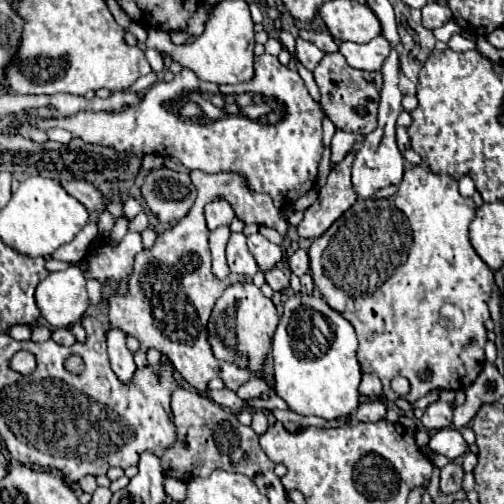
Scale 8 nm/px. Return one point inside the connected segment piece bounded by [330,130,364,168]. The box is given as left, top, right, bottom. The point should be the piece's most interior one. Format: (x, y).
(343, 142)

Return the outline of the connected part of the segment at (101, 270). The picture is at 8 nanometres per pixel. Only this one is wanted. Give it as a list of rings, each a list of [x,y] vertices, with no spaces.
[[[128,232],[120,242],[108,238],[96,238],[86,256],[86,280],[98,280],[100,284],[112,280],[128,280],[132,274],[132,262],[142,250],[142,238],[138,232]]]

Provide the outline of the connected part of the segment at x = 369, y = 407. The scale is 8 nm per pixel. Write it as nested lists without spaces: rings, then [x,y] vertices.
[[[377,400],[370,404],[360,404],[356,409],[355,416],[360,422],[377,422],[386,415],[387,407],[385,404]]]

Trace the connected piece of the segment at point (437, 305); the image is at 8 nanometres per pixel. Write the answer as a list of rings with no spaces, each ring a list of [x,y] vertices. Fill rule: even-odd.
[[[408,166],[404,170],[404,178],[398,186],[398,192],[388,198],[388,200],[382,200],[382,202],[374,202],[372,198],[368,200],[362,200],[358,198],[356,204],[352,208],[348,208],[320,238],[316,238],[308,250],[310,254],[310,270],[312,270],[312,278],[314,282],[318,284],[320,288],[320,294],[326,298],[326,302],[336,310],[340,312],[344,318],[348,318],[352,322],[352,326],[356,328],[356,334],[358,334],[358,340],[360,340],[360,348],[358,348],[358,360],[360,360],[360,366],[362,366],[362,372],[372,372],[376,374],[382,384],[384,384],[384,394],[388,400],[396,400],[398,394],[390,388],[390,380],[394,376],[404,376],[410,380],[410,392],[404,396],[408,402],[416,402],[418,398],[426,396],[428,392],[432,390],[464,390],[466,386],[470,386],[476,376],[480,374],[482,366],[484,366],[484,344],[486,344],[486,328],[484,328],[484,322],[490,318],[488,314],[488,298],[490,298],[490,292],[492,292],[492,282],[494,282],[494,276],[492,276],[492,270],[488,268],[488,264],[476,254],[476,250],[472,248],[470,240],[468,240],[468,226],[474,218],[474,212],[476,212],[476,204],[472,202],[472,198],[464,198],[460,196],[458,192],[458,182],[454,178],[448,178],[448,174],[436,174],[432,170],[428,170],[428,166]],[[446,304],[452,304],[456,308],[462,310],[462,316],[464,316],[464,326],[446,326],[446,320],[442,318],[442,308]],[[470,340],[476,340],[474,344],[468,346]],[[422,368],[428,368],[432,370],[432,380],[430,382],[420,382],[418,380],[418,370]]]

